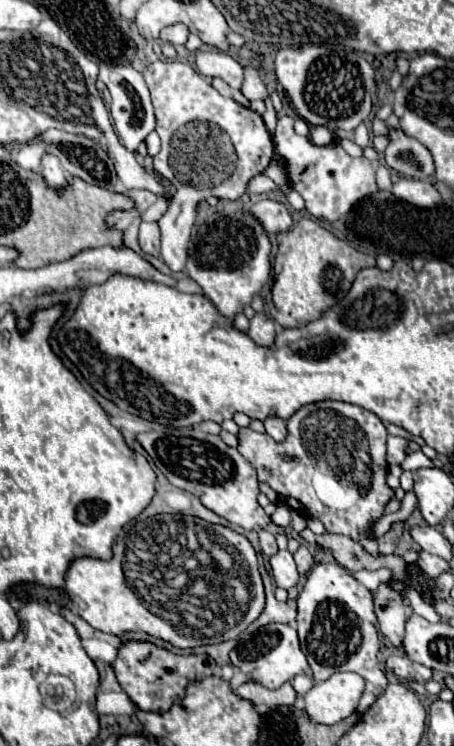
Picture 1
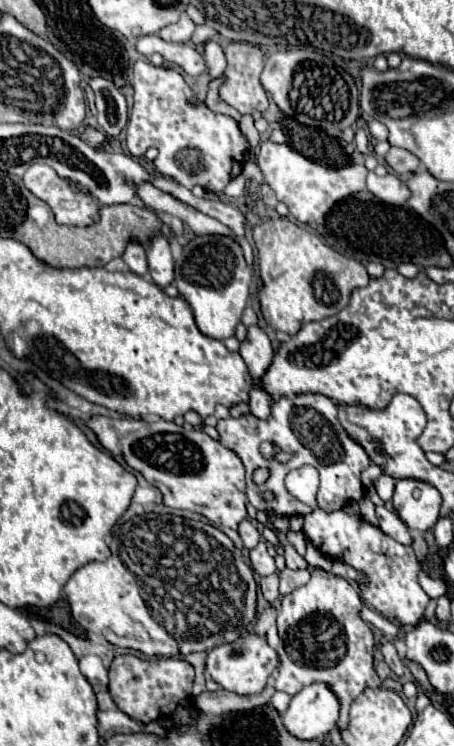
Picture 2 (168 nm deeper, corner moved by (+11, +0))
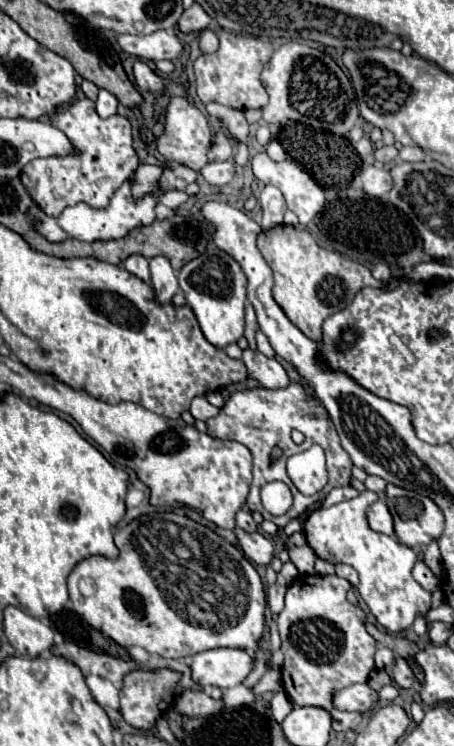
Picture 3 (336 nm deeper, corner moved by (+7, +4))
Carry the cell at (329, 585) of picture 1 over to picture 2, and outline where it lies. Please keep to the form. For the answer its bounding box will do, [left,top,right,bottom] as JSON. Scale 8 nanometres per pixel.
[276,570,382,730]

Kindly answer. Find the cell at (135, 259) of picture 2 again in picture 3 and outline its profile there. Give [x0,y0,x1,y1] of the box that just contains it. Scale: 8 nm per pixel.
[124,254,150,282]

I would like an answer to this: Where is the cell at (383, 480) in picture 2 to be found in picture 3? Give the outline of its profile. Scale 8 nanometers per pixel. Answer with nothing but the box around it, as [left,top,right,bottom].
[364,476,388,494]

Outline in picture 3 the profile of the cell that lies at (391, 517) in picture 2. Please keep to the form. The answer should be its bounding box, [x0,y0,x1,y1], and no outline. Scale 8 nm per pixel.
[368,500,396,536]

